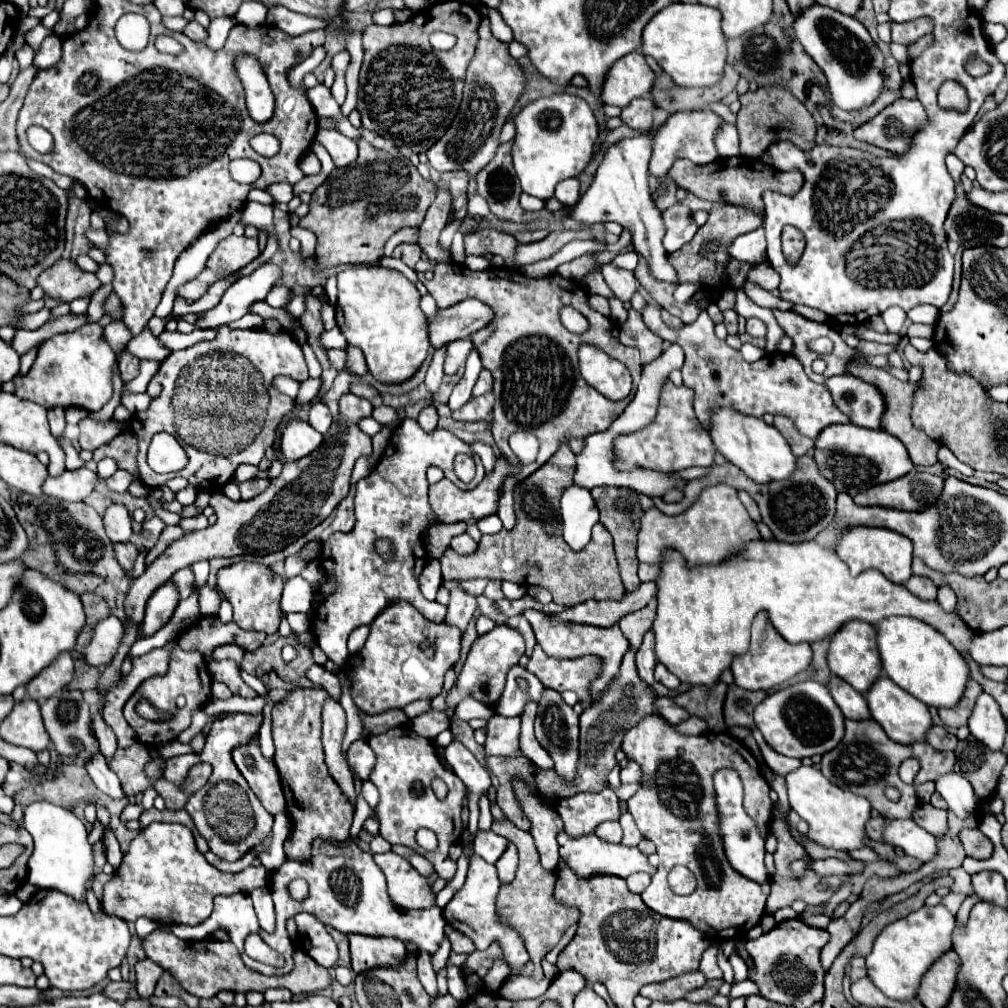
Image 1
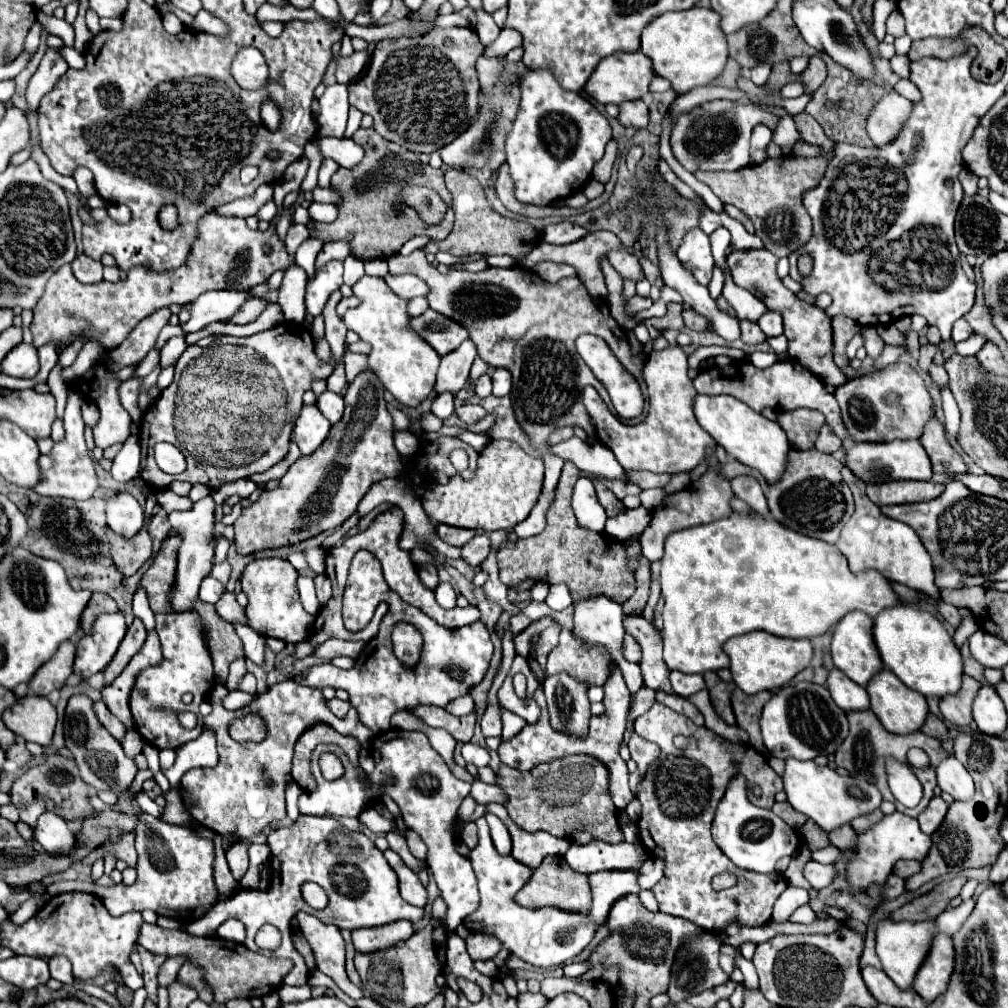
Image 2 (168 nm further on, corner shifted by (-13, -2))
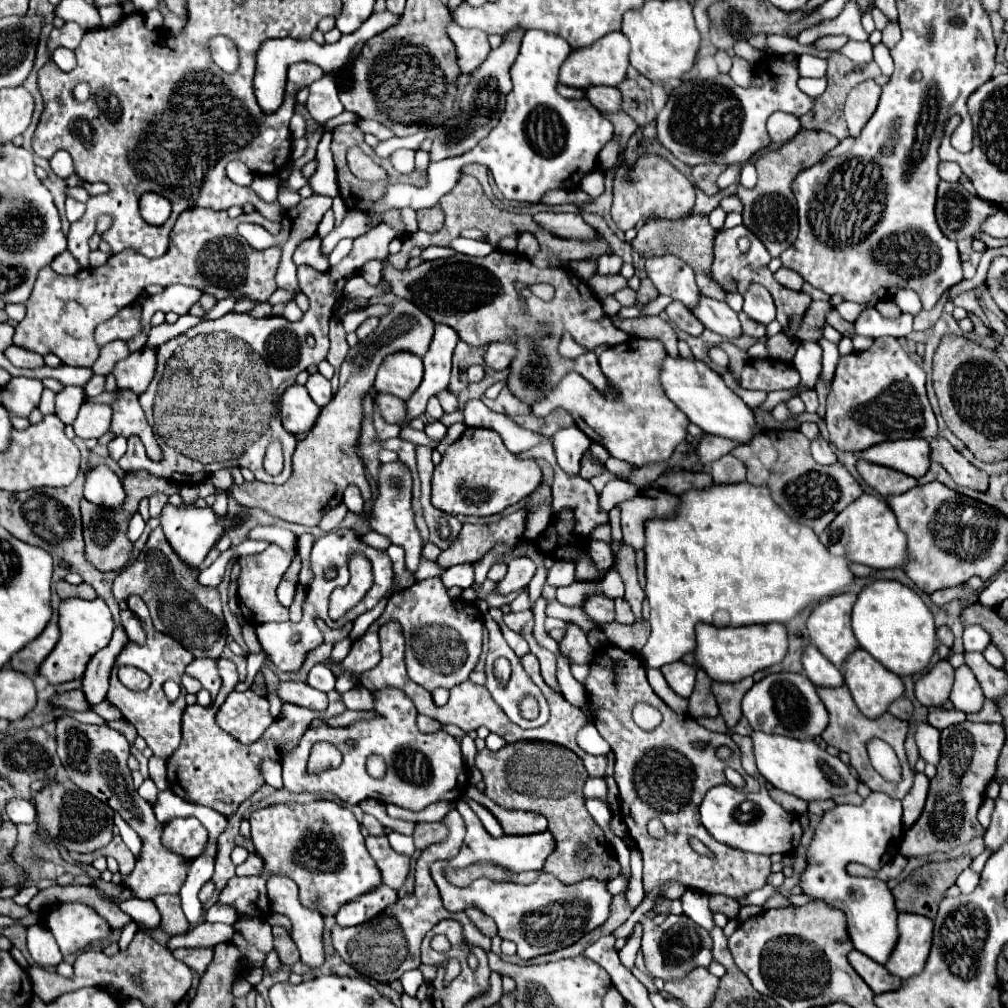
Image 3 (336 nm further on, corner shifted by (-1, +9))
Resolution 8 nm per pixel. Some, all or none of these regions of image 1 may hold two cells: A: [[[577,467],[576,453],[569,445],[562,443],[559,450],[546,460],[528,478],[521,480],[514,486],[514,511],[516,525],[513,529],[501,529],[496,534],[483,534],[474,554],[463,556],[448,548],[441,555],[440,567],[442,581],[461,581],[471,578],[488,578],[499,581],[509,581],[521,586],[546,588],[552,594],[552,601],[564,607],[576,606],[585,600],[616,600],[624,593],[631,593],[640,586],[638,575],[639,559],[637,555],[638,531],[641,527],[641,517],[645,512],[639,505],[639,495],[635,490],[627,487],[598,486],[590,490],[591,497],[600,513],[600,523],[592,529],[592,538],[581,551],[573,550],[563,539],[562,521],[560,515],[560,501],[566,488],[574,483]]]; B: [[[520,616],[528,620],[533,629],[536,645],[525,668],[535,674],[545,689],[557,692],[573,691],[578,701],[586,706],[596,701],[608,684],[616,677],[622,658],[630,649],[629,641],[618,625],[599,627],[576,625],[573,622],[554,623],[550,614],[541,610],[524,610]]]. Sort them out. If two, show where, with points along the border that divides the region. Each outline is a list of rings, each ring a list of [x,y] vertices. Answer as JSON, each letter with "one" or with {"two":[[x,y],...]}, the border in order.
{"A":{"two":[[599,523],[607,530],[613,540],[615,559],[623,589],[626,592]]},"B":{"two":[[536,644],[555,658],[582,654],[599,657],[601,671],[589,687],[593,701]]}}

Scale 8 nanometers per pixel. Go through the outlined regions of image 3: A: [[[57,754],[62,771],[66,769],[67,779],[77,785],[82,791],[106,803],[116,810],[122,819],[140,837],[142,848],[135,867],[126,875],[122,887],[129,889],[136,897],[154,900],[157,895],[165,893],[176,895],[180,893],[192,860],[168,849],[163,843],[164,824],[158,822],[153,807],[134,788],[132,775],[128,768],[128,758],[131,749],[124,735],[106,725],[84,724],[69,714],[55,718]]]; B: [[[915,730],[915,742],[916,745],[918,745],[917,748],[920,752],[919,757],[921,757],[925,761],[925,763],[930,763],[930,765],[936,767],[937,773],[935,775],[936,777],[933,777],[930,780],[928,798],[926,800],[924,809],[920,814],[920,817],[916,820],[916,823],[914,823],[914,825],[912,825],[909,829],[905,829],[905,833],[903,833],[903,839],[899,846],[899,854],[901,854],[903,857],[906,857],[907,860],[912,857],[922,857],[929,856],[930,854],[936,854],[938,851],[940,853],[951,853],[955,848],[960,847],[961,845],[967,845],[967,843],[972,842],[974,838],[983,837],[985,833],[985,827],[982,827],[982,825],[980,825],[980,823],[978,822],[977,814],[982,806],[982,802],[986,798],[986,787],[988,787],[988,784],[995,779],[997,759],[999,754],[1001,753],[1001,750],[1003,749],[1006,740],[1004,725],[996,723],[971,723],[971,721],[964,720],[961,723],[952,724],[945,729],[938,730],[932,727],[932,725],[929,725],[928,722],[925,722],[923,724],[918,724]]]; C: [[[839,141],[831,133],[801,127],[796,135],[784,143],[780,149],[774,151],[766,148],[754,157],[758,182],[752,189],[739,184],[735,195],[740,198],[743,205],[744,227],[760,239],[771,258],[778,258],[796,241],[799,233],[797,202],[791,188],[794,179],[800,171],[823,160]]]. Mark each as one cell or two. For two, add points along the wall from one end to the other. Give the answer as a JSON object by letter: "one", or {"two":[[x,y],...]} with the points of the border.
{"A":"one","B":{"two":[[940,730],[941,758],[937,767]]},"C":"one"}

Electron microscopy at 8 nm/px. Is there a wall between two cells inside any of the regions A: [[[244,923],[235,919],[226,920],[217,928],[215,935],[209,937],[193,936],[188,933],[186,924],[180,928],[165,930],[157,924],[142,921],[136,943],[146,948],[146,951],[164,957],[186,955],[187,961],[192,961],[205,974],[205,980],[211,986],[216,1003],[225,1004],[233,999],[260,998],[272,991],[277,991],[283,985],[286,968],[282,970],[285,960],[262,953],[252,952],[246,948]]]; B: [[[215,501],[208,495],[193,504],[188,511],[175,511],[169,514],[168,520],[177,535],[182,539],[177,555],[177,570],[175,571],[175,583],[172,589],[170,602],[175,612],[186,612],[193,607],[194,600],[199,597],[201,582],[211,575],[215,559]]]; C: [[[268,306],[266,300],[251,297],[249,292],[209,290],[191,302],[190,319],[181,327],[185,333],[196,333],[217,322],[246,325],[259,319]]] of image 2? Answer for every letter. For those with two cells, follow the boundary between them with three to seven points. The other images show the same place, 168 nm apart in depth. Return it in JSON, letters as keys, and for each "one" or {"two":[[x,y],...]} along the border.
{"A":{"two":[[215,935],[229,939],[242,943]]},"B":"one","C":{"two":[[251,298],[248,298],[232,316],[224,321]]}}

